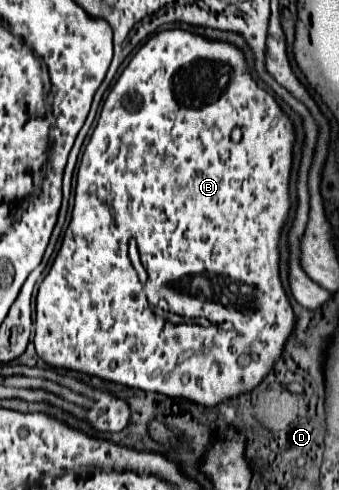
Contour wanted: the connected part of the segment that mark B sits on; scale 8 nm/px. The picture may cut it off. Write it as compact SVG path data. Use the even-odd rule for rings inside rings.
M180 27L160 31L152 39L148 39L140 47L140 51L132 57L132 61L126 65L126 69L118 77L116 85L108 93L96 129L90 137L90 143L84 151L84 155L82 155L82 169L78 173L76 197L74 197L71 221L66 229L66 235L64 235L64 243L54 259L50 273L40 283L38 297L36 297L36 329L34 329L36 353L48 365L54 365L54 367L68 367L68 369L82 371L88 375L98 375L102 379L116 381L116 383L136 387L142 391L162 393L162 395L168 395L174 399L186 399L186 401L198 403L202 407L216 407L216 405L228 403L230 399L238 399L244 393L252 393L268 377L268 373L274 369L274 363L278 363L278 359L282 357L282 343L286 343L286 335L290 335L290 331L294 331L294 309L290 305L290 299L286 295L284 285L280 283L280 249L278 249L280 231L288 221L288 211L291 208L289 182L292 159L294 159L294 155L292 155L294 143L296 143L296 129L294 129L292 119L280 109L278 101L268 91L264 91L262 87L256 85L256 81L252 79L252 75L248 71L244 51L238 49L234 43L206 39L198 33L190 33L190 31L184 31ZM234 127L242 127L242 141L240 143L235 143L230 138ZM110 209L114 209L118 213L116 215L118 223L114 227L112 227ZM128 239L138 241L140 261L148 273L148 281L144 281L144 283L138 279L138 275L128 259ZM186 295L190 295L190 297L198 295L200 303L196 297L196 301L192 299L192 305L190 305L190 299L186 301ZM170 303L172 305L188 303L188 309L184 311L182 317L170 317L170 319L166 317L164 319L162 307L170 305ZM204 349L210 349L210 353L202 355Z

